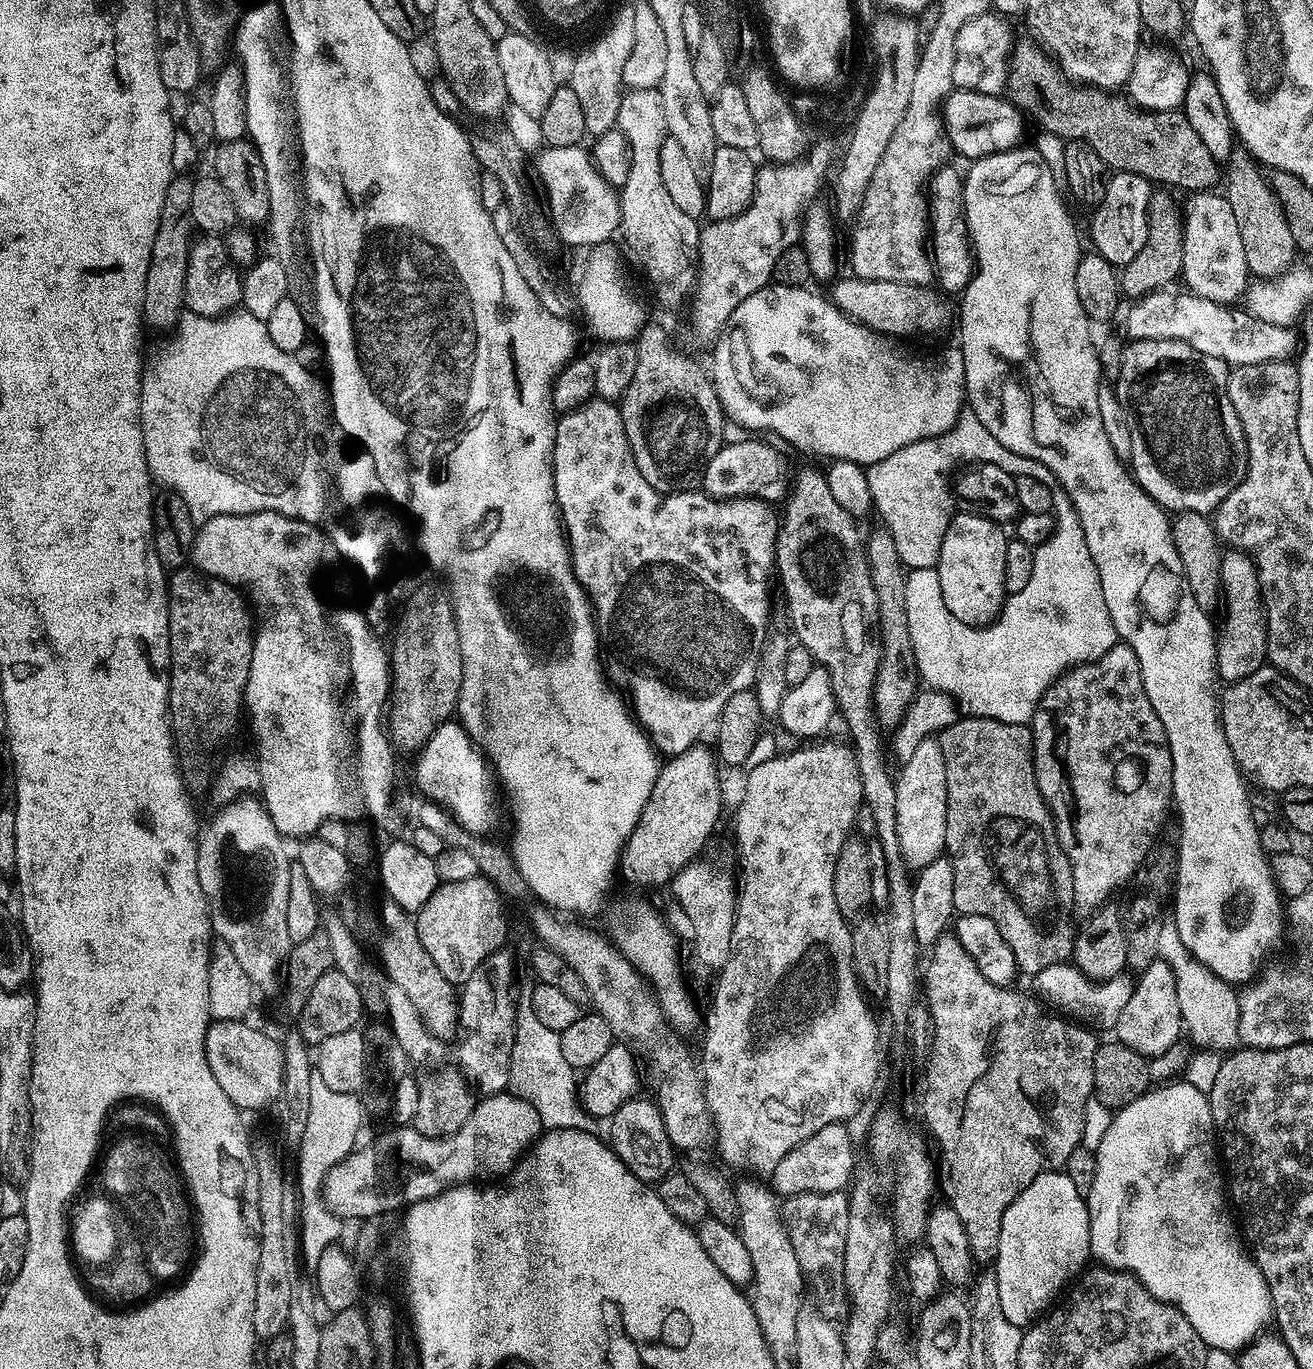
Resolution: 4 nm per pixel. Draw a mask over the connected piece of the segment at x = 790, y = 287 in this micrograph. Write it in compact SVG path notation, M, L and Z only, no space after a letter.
M772 282L767 288L750 294L750 298L743 300L734 310L734 314L730 314L723 332L720 333L714 344L716 349L712 352L710 375L712 385L716 387L720 405L724 407L724 415L731 423L733 420L734 423L749 428L752 431L749 433L752 434L773 432L774 435L781 436L786 443L793 444L798 451L809 452L812 456L828 456L829 461L849 460L865 466L877 464L882 458L894 454L894 450L898 450L910 442L918 442L931 436L941 436L955 424L966 400L964 359L962 358L962 350L958 346L946 349L944 361L941 364L935 364L934 361L927 360L924 356L915 356L914 353L907 352L900 345L903 343L897 342L893 337L882 332L873 332L865 324L852 320L841 308L837 308L827 295L819 296L818 293L811 292L810 289L811 287L808 286L797 287L794 284L780 285Z

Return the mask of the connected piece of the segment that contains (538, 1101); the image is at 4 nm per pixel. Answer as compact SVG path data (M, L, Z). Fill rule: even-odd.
M528 1002L521 1003L516 1013L516 1041L510 1058L508 1088L512 1095L529 1102L538 1111L545 1129L580 1129L595 1136L607 1133L607 1125L589 1115L580 1103L578 1072L562 1055L560 1033L550 1030L550 1026L542 1026Z

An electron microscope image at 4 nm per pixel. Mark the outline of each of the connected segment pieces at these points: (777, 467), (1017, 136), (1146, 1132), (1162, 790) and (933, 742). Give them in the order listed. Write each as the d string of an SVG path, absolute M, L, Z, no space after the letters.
M748 438L725 443L723 448L710 458L704 468L702 488L715 500L733 500L738 496L755 496L757 500L769 502L783 501L790 491L788 460L764 438Z
M953 90L948 95L942 109L944 126L948 140L957 153L968 156L969 161L989 156L995 152L1005 152L1017 147L1024 136L1024 120L1021 109L1003 95L991 96L967 90Z
M1168 1082L1163 1086L1153 1087L1113 1115L1106 1134L1102 1134L1102 1142L1094 1151L1096 1153L1094 1186L1090 1186L1090 1194L1086 1197L1090 1214L1092 1256L1100 1259L1097 1261L1103 1267L1118 1272L1129 1272L1130 1275L1136 1276L1144 1283L1144 1289L1151 1296L1162 1301L1163 1304L1173 1304L1186 1318L1186 1322L1190 1322L1190 1326L1198 1330L1198 1334L1209 1348L1221 1348L1230 1353L1247 1348L1265 1331L1264 1323L1267 1320L1269 1323L1273 1319L1272 1299L1268 1293L1268 1281L1262 1278L1256 1261L1252 1259L1229 1204L1226 1176L1222 1171L1221 1157L1218 1155L1216 1127L1212 1121L1212 1107L1206 1093L1187 1082Z
M1118 642L1102 658L1090 660L1086 664L1077 664L1068 669L1044 692L1044 696L1036 703L1030 721L1030 747L1032 749L1032 761L1036 771L1036 781L1040 797L1048 804L1052 812L1052 821L1056 827L1056 837L1060 848L1066 854L1066 858L1072 863L1072 874L1076 877L1076 903L1077 909L1085 908L1085 913L1092 914L1109 903L1108 900L1119 888L1124 888L1132 880L1136 871L1139 873L1145 867L1144 859L1152 852L1160 831L1164 828L1164 819L1173 807L1172 798L1172 755L1168 749L1166 730L1154 714L1154 706L1150 706L1150 698L1146 698L1146 686L1142 682L1142 674L1138 666L1138 654L1129 644Z
M925 739L915 747L910 760L899 765L896 781L896 817L898 818L898 846L909 869L919 870L941 859L946 842L946 762L942 759L939 739Z

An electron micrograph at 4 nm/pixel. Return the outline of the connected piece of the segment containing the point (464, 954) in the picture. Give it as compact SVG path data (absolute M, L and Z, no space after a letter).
M479 875L474 878L466 878L462 882L443 882L440 887L426 898L426 906L422 906L420 911L415 913L414 923L418 930L418 938L422 946L426 946L426 954L430 954L434 966L442 970L442 974L454 986L463 986L490 958L490 954L501 951L505 947L504 939L508 936L508 920L504 917L504 908L500 905L502 901L501 893L496 891L496 885L486 877Z

